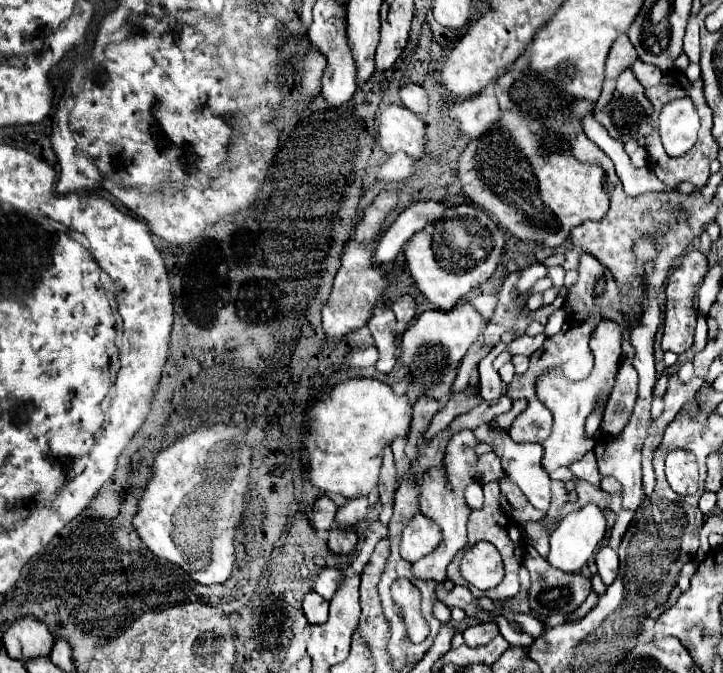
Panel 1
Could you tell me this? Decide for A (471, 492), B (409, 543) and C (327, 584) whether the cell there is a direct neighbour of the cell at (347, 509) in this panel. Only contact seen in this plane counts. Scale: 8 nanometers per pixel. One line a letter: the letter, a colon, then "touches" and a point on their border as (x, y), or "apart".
A: apart
B: apart
C: apart

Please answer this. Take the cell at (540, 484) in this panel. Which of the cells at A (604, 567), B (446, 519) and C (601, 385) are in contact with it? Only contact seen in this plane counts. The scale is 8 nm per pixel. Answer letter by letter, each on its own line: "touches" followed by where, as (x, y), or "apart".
A: apart
B: touches (475, 437)
C: touches (542, 458)

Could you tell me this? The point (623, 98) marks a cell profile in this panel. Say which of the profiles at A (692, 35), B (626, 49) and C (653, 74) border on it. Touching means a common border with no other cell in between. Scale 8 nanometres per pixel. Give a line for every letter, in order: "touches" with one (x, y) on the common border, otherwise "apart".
A: apart
B: touches (614, 89)
C: touches (637, 79)

